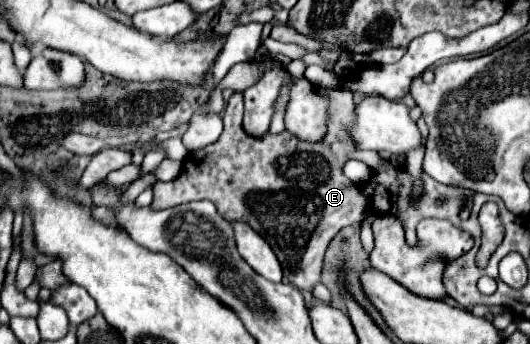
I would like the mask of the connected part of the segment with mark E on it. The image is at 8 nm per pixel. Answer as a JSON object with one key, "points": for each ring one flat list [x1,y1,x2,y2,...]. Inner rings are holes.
{"points":[[318,88,318,92,330,102,326,122,328,130,318,142,304,142,288,130,280,134,266,132,260,138,246,134,242,130,244,96,242,92,234,92,224,110,224,132,220,138,202,150,188,152,178,178,154,184,152,208,172,208,210,200,226,220,258,222,252,226,274,250,282,264,284,278,298,290,312,292,312,288,320,284,328,242,340,228,360,224,368,214,368,200,360,194,358,186,342,174,342,166,348,160,346,154,354,152,346,134,354,112,352,92,342,88],[252,192,264,196,264,228,260,224,262,198,256,200]]}

